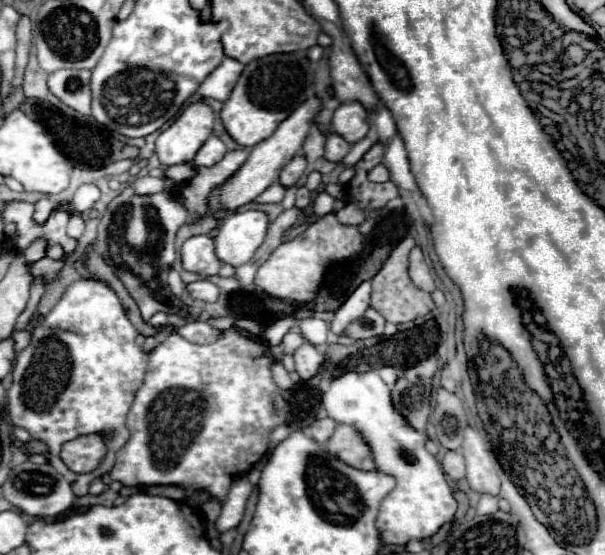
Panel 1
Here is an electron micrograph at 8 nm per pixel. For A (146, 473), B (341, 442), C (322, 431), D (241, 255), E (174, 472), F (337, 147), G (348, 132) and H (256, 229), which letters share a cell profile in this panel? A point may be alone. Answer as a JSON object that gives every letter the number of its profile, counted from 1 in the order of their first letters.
{"A":1,"B":2,"C":3,"D":4,"E":1,"F":5,"G":6,"H":4}

